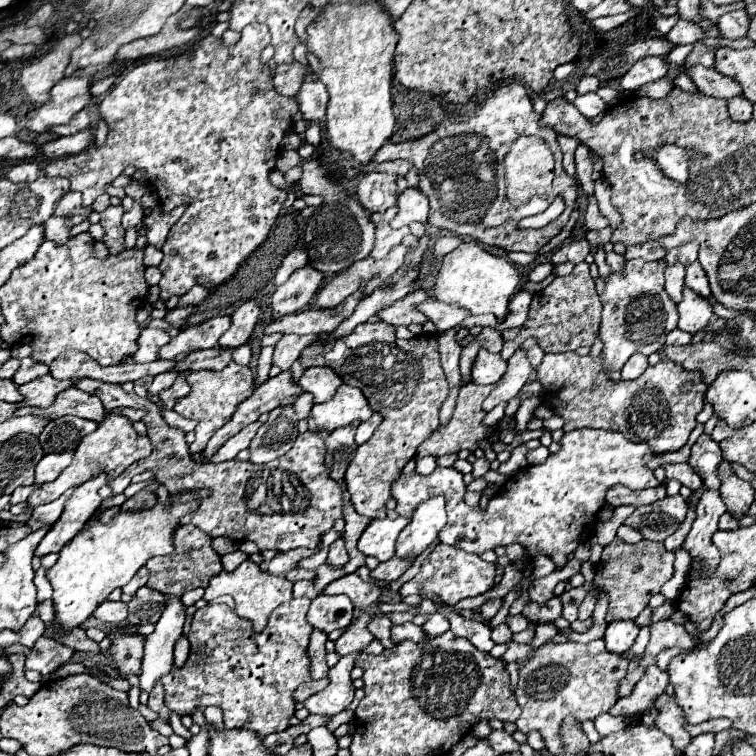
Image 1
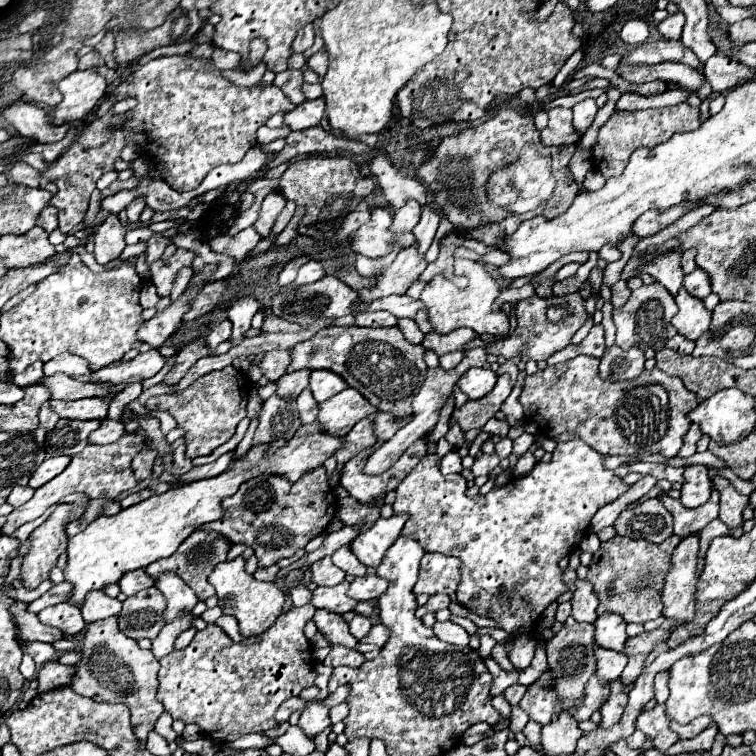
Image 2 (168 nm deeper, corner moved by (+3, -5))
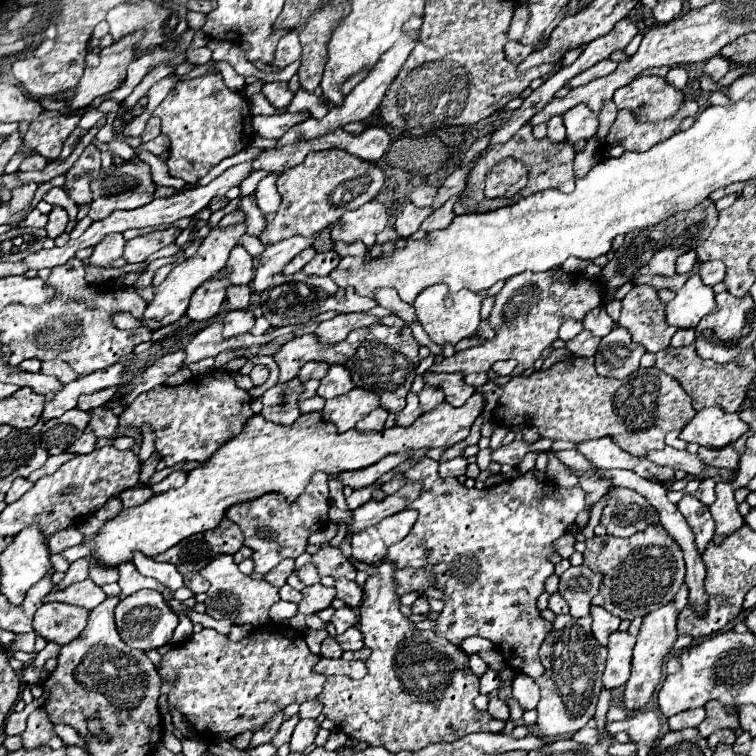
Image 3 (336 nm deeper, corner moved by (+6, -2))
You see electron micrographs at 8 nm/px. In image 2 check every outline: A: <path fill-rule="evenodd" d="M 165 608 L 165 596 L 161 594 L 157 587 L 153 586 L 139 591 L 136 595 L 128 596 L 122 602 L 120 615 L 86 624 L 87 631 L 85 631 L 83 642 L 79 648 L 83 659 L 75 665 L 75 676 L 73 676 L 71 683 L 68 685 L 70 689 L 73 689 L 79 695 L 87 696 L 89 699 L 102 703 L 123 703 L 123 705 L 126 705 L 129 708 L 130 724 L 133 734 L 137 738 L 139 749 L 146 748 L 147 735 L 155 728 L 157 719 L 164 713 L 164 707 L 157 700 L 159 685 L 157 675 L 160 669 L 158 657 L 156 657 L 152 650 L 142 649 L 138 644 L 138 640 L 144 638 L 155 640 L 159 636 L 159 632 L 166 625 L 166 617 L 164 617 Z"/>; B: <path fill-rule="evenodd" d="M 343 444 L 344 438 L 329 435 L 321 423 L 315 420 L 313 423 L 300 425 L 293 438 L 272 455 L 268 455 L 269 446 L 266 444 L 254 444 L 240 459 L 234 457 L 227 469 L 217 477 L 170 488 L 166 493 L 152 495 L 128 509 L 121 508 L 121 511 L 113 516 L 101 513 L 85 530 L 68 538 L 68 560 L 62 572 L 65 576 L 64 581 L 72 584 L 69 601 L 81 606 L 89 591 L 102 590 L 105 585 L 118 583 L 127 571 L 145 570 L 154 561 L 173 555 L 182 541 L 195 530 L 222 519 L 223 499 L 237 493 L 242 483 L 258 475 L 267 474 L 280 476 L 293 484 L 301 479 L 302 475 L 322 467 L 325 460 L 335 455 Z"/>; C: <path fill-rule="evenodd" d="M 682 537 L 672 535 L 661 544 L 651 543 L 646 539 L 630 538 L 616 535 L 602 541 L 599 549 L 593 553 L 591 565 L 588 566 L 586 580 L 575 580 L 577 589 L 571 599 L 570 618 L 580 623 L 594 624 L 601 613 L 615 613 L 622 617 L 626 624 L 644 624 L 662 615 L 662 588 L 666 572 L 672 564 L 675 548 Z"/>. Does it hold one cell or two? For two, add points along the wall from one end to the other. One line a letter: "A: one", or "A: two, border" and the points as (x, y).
A: two, border (118, 616), (118, 628), (126, 636), (137, 640)
B: one
C: two, border (585, 580), (592, 586), (597, 596), (598, 604), (595, 611), (598, 614)

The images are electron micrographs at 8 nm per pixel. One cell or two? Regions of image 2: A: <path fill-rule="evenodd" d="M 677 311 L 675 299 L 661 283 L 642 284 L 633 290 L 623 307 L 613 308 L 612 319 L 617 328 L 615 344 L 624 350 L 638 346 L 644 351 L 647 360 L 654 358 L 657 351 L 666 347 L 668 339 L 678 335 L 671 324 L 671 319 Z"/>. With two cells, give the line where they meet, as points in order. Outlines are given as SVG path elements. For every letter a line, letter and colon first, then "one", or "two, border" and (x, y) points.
A: one

